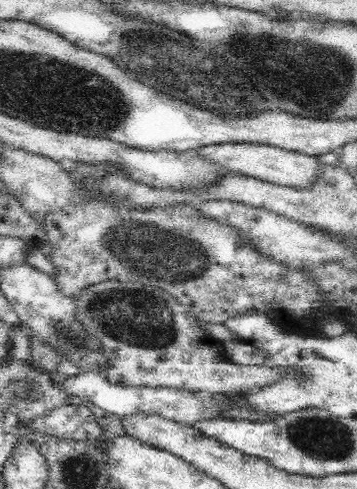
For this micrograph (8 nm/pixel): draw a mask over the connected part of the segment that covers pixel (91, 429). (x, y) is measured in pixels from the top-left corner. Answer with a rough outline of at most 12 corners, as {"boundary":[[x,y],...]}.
{"boundary":[[67,405],[31,429],[76,441],[97,441],[101,429],[82,406]]}

